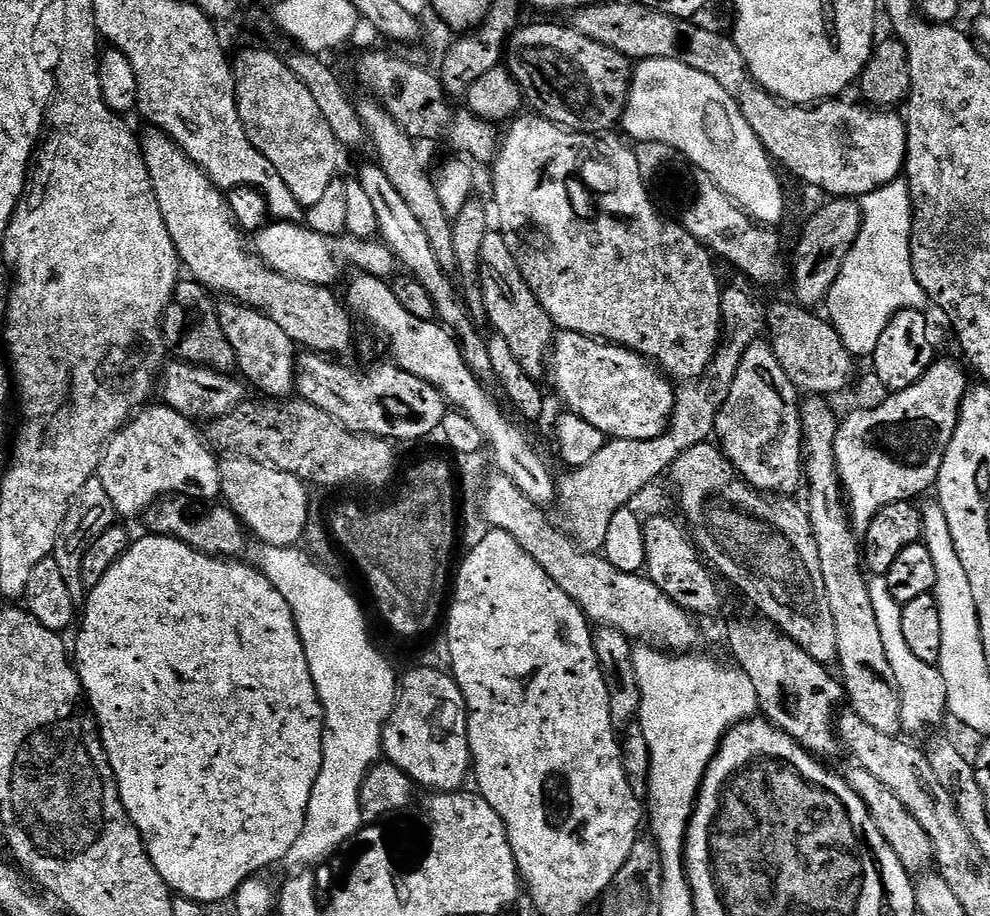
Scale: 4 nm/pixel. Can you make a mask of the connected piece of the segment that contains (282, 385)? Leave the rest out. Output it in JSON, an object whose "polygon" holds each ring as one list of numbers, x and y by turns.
{"polygon":[[221,299,216,313,218,322,222,322,222,331,226,338,230,338,230,346,234,346,239,375,249,385,252,383,254,387,265,392,268,395,265,397,291,397,296,392,298,348,293,344,290,334,286,334,286,330,282,330,282,326,278,326,278,322,274,322,266,314,245,304,237,304,235,300]]}

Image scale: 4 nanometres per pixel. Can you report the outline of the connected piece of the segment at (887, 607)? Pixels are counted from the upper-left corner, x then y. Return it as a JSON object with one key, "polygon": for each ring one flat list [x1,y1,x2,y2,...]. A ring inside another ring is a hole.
{"polygon":[[871,577,868,589,870,590,870,602,874,607,874,615,878,619,878,630,881,631,882,642,885,644,887,662,893,667,894,678,898,681,899,697,902,698,901,727,906,732,916,732,924,726,934,726,940,723,948,712,948,695,946,694,946,682,942,678,939,667,922,662,920,658,911,653,910,646,903,637,901,614,903,605,894,601,894,596,890,594,887,577]]}

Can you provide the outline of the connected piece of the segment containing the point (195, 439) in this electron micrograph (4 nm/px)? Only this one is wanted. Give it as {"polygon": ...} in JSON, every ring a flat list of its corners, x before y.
{"polygon":[[154,404,135,413,109,440,100,458,98,478,120,518,143,517,160,497,169,494,183,494,193,501,220,496,220,460,208,447,201,429,167,404]]}

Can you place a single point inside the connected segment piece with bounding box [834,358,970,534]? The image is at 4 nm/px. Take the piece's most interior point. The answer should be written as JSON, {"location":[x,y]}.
{"location":[894,453]}

